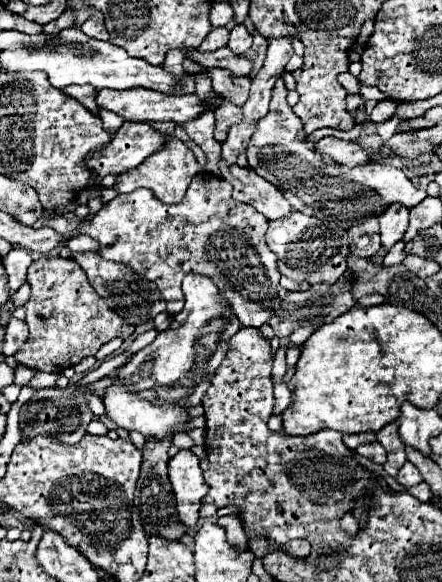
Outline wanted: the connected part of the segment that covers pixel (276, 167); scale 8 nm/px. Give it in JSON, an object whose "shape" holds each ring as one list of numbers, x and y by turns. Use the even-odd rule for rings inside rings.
{"shape":[[280,75,272,89,270,111,258,121,258,129,252,135,246,153,250,167,260,177,274,183,294,211,302,211,304,215,314,215,320,219,334,219,340,227,348,229,356,223,362,223,366,217,382,213,390,203,400,203,412,209,426,199,426,191,418,189,400,169,392,165,374,163,374,167,362,165,350,169,322,155,314,155,314,143,306,141,302,123,286,103,286,95,288,91]]}

